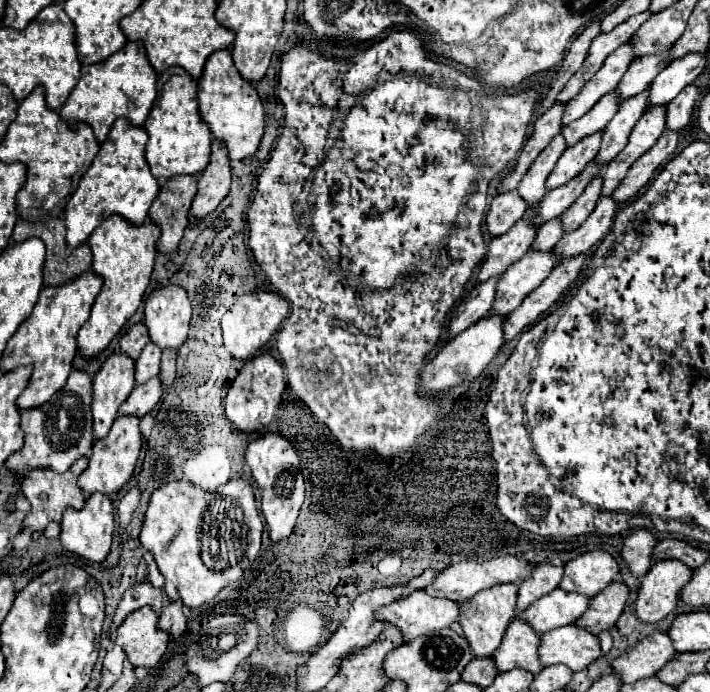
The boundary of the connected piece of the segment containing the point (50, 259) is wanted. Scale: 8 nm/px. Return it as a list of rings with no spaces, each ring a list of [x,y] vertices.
[[[64,216],[50,218],[48,222],[18,220],[10,240],[12,240],[12,242],[22,242],[22,240],[32,238],[32,236],[38,236],[38,238],[46,244],[46,264],[44,264],[46,282],[44,282],[44,286],[60,286],[60,284],[72,280],[74,276],[90,270],[90,266],[92,266],[92,250],[90,250],[90,246],[88,246],[86,242],[80,244],[78,248],[74,248],[70,254],[66,252],[66,220],[64,220]]]

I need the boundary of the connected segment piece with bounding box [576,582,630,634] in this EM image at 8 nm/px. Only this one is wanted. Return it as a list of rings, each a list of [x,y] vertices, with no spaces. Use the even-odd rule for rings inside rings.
[[[612,582],[602,594],[596,594],[590,602],[590,610],[578,618],[578,626],[600,634],[604,630],[612,630],[622,616],[626,602],[630,596],[630,588],[624,582]]]

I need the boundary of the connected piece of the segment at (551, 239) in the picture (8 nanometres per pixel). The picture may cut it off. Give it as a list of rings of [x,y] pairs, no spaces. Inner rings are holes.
[[[552,218],[548,222],[544,222],[540,228],[538,228],[538,234],[536,234],[536,240],[532,244],[532,248],[536,250],[552,250],[560,238],[564,234],[564,226],[562,226],[562,218]]]

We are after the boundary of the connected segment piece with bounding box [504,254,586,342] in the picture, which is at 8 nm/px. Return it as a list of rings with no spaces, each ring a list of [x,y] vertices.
[[[578,254],[574,258],[566,258],[562,264],[558,264],[552,274],[506,318],[506,342],[518,336],[524,328],[536,322],[542,314],[550,310],[550,306],[560,298],[560,294],[578,278],[582,266],[584,266],[586,254]]]

